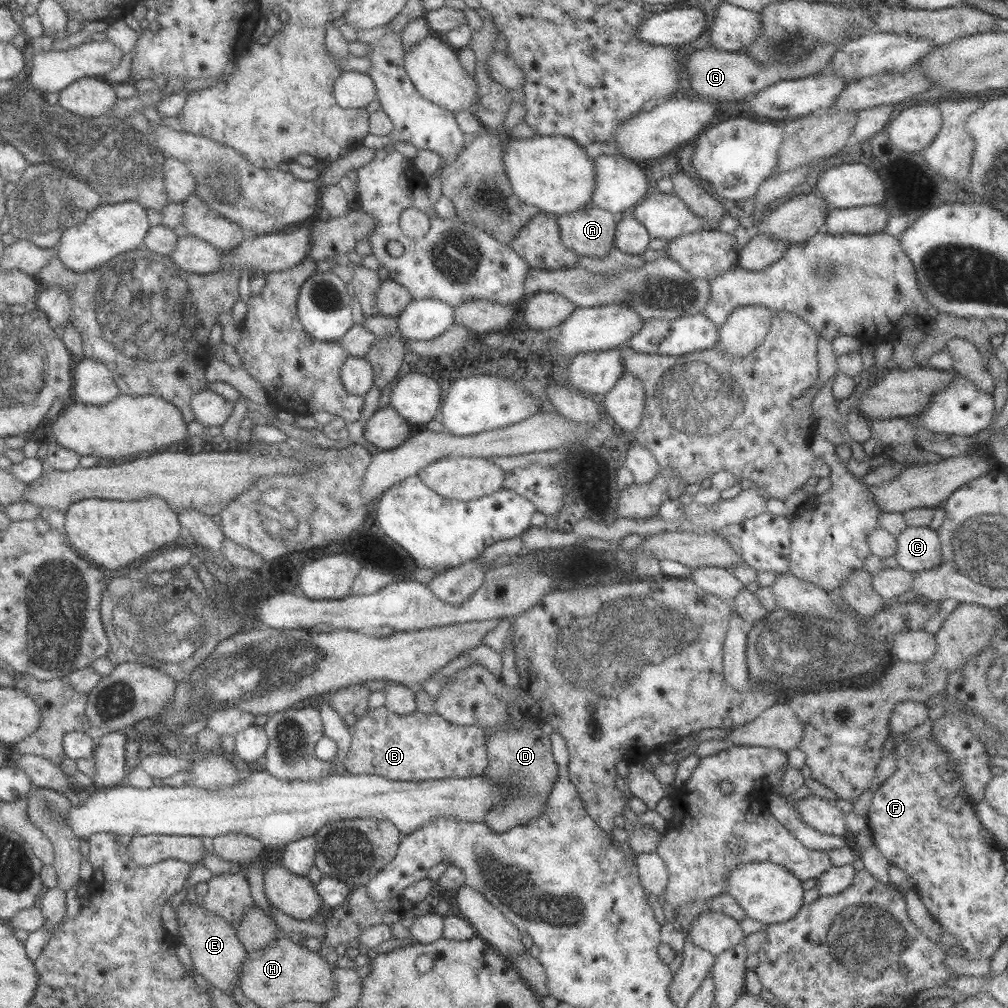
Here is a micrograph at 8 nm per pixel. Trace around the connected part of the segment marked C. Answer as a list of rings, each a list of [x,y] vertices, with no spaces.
[[[905,527],[897,536],[895,558],[903,570],[917,573],[941,562],[937,531],[927,527]]]

